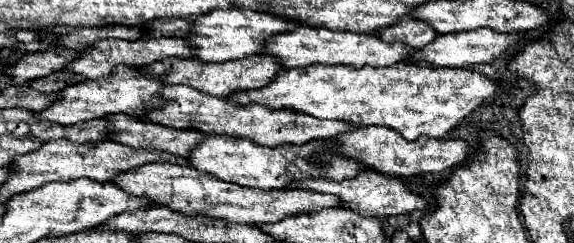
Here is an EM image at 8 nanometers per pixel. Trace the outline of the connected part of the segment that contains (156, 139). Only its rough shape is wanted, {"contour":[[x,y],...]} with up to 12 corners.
{"contour":[[121,113],[109,141],[185,157],[205,133],[177,131]]}

